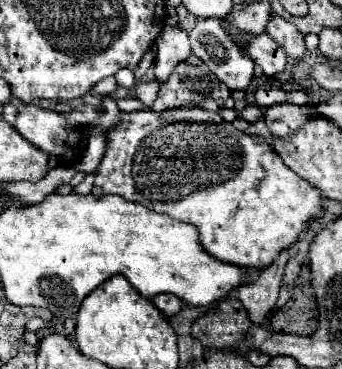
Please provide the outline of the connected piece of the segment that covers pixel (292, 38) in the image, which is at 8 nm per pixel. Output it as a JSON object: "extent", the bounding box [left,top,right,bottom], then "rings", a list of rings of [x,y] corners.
{"extent":[266,16,306,66],"rings":[[[272,16],[266,32],[286,50],[290,66],[294,66],[296,62],[300,62],[304,58],[304,54],[306,54],[304,36],[296,30],[296,26],[292,26],[292,22],[286,22],[280,16]]]}

